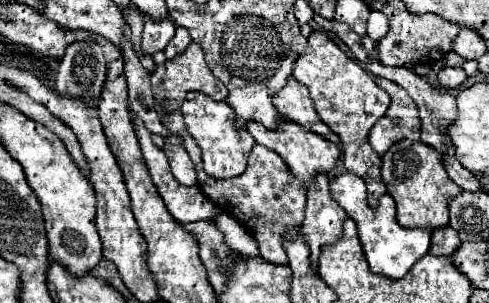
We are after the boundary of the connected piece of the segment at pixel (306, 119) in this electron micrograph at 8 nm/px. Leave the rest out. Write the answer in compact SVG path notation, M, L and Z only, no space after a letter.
M294 77L274 95L274 107L278 109L280 115L288 117L290 121L304 125L306 129L322 135L324 139L336 145L340 143L340 137L326 123L322 123L322 119L314 111L312 99L308 95L308 87L298 83Z

